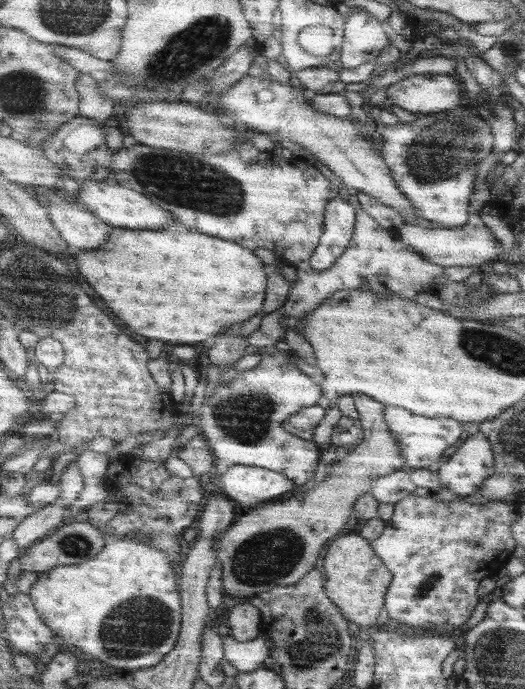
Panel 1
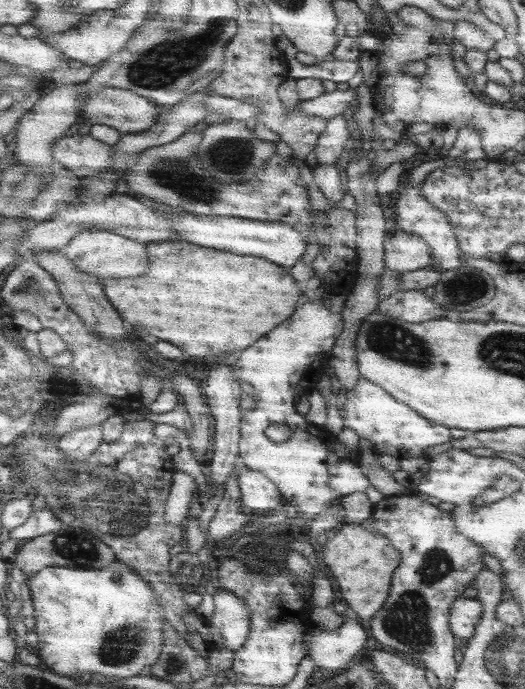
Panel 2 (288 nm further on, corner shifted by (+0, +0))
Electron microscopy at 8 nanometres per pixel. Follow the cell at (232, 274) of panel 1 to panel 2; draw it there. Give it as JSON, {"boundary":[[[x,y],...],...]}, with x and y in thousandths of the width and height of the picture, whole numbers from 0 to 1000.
{"boundary":[[[314,348],[276,357],[288,372],[288,392],[265,403],[200,403],[204,433],[246,470],[341,502],[360,517],[390,520],[417,517],[425,511],[459,511],[482,502],[497,488],[520,482],[520,476],[539,470],[550,459],[562,459],[558,453],[573,438],[581,438],[581,427],[550,401],[550,392],[516,377],[387,360],[345,348]]]}

